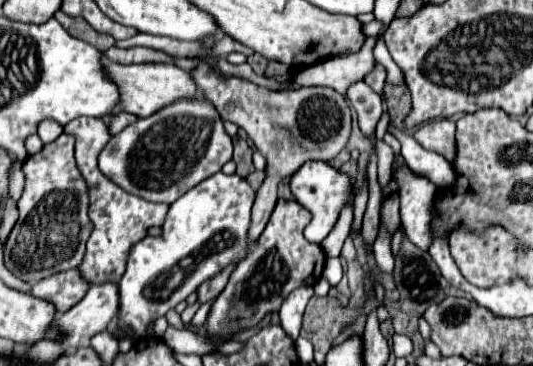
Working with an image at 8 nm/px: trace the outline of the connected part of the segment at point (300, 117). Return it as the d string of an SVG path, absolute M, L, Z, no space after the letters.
M208 54L196 56L200 62L190 70L196 88L202 90L204 98L214 104L222 120L234 122L242 128L268 160L266 180L258 190L252 208L252 224L248 230L248 246L252 246L266 228L272 208L276 206L276 184L284 176L296 172L296 168L300 168L306 160L332 160L348 142L352 116L346 98L332 88L296 88L274 92L242 78L222 78L218 68L208 62L210 58L212 56Z

